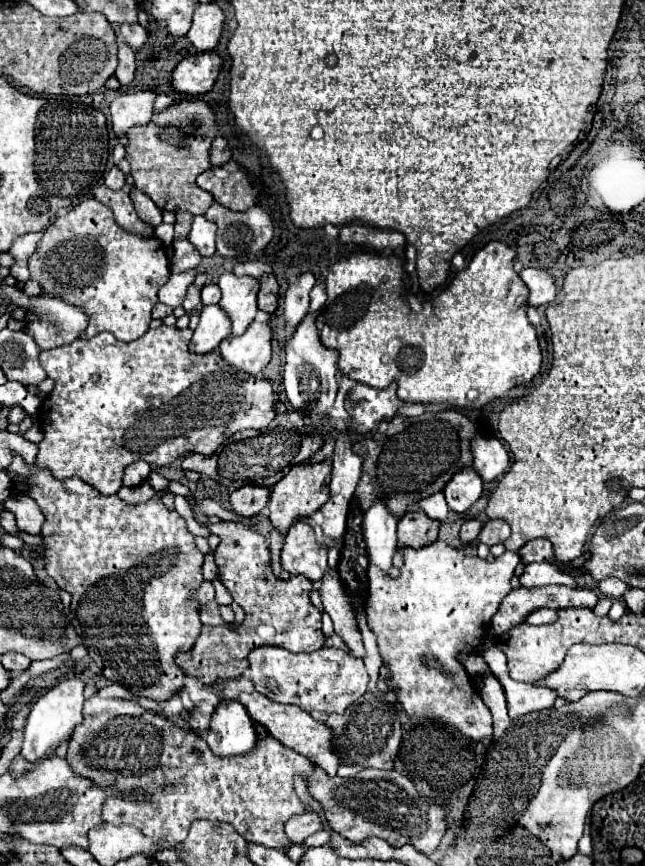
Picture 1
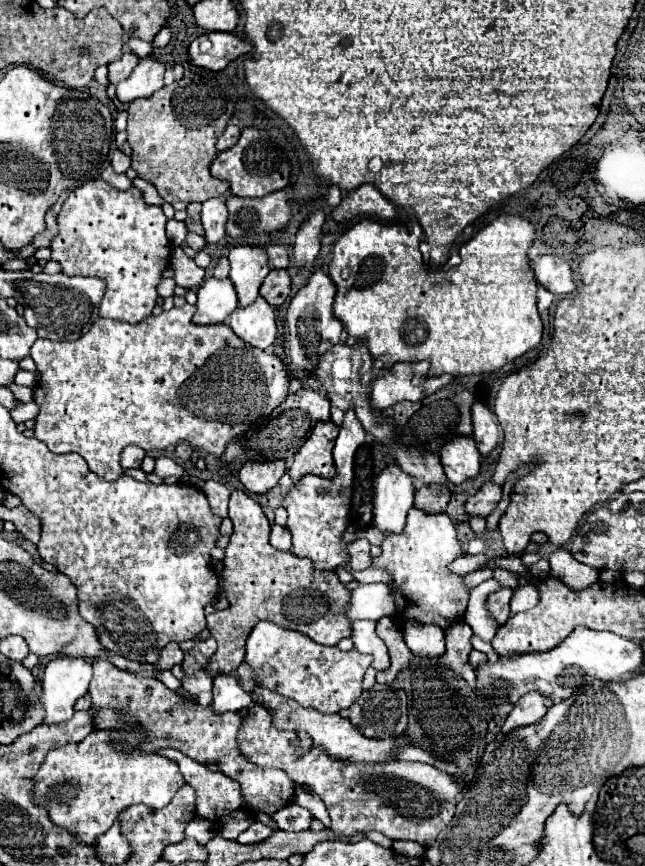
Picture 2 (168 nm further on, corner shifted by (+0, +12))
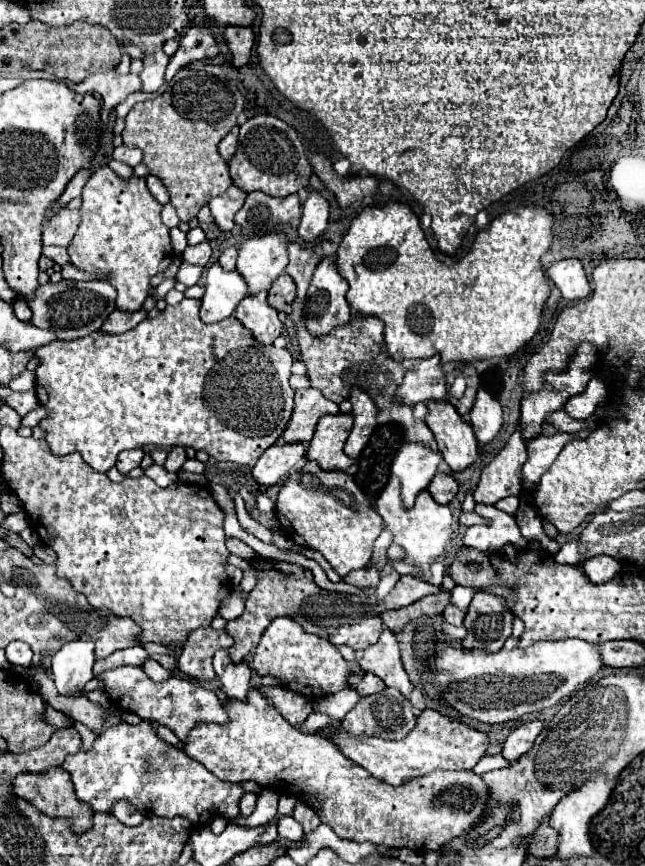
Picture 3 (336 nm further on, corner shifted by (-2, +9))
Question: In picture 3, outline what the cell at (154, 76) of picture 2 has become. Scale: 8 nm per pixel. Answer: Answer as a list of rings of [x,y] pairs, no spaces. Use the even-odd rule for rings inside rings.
[[[157,51],[155,55],[149,55],[147,59],[143,59],[143,71],[139,77],[143,81],[145,93],[155,93],[163,85],[167,63],[169,63],[169,57],[163,51]]]

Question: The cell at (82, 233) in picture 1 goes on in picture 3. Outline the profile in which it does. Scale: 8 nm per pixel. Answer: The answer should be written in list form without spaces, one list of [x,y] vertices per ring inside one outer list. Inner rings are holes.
[[[109,165],[99,167],[93,177],[87,181],[85,189],[83,189],[83,205],[81,205],[81,225],[71,241],[71,245],[67,247],[69,251],[69,261],[71,265],[75,265],[81,271],[87,273],[107,273],[111,281],[111,285],[117,289],[117,307],[121,311],[139,311],[143,307],[143,301],[147,299],[147,291],[151,289],[149,281],[153,275],[165,271],[171,265],[171,257],[173,257],[173,247],[169,241],[169,227],[163,225],[161,221],[161,209],[163,205],[159,205],[155,201],[155,197],[149,193],[145,177],[135,177],[131,175],[131,179],[121,179],[119,175],[115,175],[115,171],[111,171]]]

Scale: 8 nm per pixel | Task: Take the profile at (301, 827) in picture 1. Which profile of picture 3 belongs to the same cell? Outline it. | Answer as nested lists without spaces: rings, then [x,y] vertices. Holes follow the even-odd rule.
[[[283,817],[279,821],[279,837],[285,837],[289,841],[299,841],[303,837],[303,827],[293,817]]]

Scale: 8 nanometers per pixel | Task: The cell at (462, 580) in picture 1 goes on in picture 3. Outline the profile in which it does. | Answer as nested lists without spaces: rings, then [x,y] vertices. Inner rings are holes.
[[[379,465],[379,473],[377,477],[361,477],[363,483],[371,483],[373,487],[381,487],[379,489],[379,495],[375,499],[375,505],[377,505],[377,513],[383,517],[385,521],[385,527],[393,533],[393,541],[397,545],[401,545],[405,549],[405,563],[409,565],[415,565],[415,567],[421,567],[423,573],[415,575],[423,581],[427,581],[429,577],[429,565],[441,557],[451,541],[451,509],[447,505],[441,505],[437,503],[427,489],[423,489],[417,499],[415,499],[415,505],[413,507],[403,507],[401,499],[399,499],[399,479],[395,479],[393,475],[389,475],[391,467],[389,465]]]

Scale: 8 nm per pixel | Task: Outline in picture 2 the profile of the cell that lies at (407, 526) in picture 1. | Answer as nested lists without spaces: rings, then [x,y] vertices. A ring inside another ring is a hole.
[[[423,486],[415,492],[415,508],[427,512],[445,512],[449,502],[449,490],[445,486]]]

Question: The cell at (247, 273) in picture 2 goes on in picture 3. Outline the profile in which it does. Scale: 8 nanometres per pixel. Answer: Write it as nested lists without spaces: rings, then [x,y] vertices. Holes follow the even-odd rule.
[[[267,233],[247,239],[239,249],[237,271],[245,277],[249,291],[269,291],[273,281],[285,271],[287,259],[287,237],[285,233]]]

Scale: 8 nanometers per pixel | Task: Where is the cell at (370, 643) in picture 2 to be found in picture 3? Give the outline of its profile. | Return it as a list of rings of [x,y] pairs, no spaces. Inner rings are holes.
[[[385,627],[379,641],[365,649],[359,665],[363,671],[377,675],[387,687],[399,689],[401,695],[409,699],[413,685],[403,669],[403,663],[399,657],[399,643],[397,643],[395,633],[391,629]]]

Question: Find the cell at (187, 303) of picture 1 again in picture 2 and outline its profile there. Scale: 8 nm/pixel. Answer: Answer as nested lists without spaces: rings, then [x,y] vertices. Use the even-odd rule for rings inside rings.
[[[177,246],[171,254],[171,266],[173,266],[173,278],[177,286],[183,286],[185,290],[197,288],[205,280],[205,270],[199,268],[191,258],[185,256],[185,252]]]

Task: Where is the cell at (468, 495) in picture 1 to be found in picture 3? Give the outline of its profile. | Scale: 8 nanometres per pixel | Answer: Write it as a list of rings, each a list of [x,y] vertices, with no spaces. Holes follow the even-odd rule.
[[[427,401],[425,423],[433,431],[443,459],[453,471],[463,471],[477,457],[477,439],[471,425],[449,401]]]

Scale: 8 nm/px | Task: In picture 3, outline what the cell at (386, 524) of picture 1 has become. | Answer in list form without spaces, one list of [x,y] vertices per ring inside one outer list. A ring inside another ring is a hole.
[[[403,443],[399,447],[393,461],[393,475],[397,475],[401,481],[401,495],[407,507],[411,507],[417,493],[431,483],[441,461],[441,453],[427,445]]]

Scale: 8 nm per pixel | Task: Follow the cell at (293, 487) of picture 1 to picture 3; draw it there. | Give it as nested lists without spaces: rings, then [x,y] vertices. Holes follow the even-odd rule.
[[[337,413],[327,415],[319,419],[315,435],[307,449],[307,459],[317,461],[321,469],[339,469],[347,471],[347,467],[353,463],[351,457],[343,453],[349,429],[353,427],[353,415],[351,413]]]

